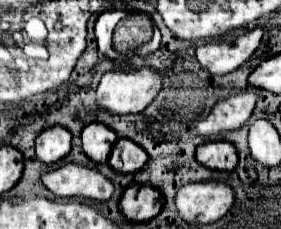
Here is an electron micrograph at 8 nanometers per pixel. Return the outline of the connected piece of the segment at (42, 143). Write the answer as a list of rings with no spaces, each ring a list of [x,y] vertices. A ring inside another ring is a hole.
[[[52,125],[46,127],[38,137],[36,137],[36,157],[42,163],[56,163],[64,155],[70,153],[70,131],[62,125]]]

